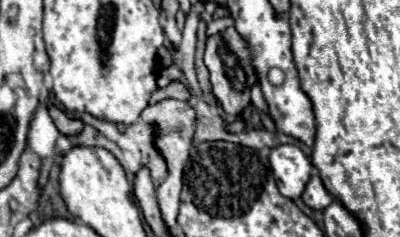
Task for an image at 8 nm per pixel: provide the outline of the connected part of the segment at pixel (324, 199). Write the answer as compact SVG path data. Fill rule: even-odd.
M316 171L310 177L306 191L302 193L302 199L310 209L318 209L318 211L324 211L334 201L334 197L328 193L328 189L324 187L324 183Z

